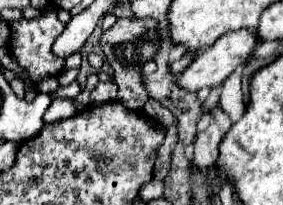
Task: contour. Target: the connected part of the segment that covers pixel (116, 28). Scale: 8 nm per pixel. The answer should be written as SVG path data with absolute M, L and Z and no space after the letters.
M120 18L110 30L102 34L102 50L106 54L106 60L110 62L114 70L114 82L118 84L118 102L122 102L128 110L140 112L148 100L148 92L142 78L142 64L154 60L160 48L160 32L158 32L158 20L154 18Z

